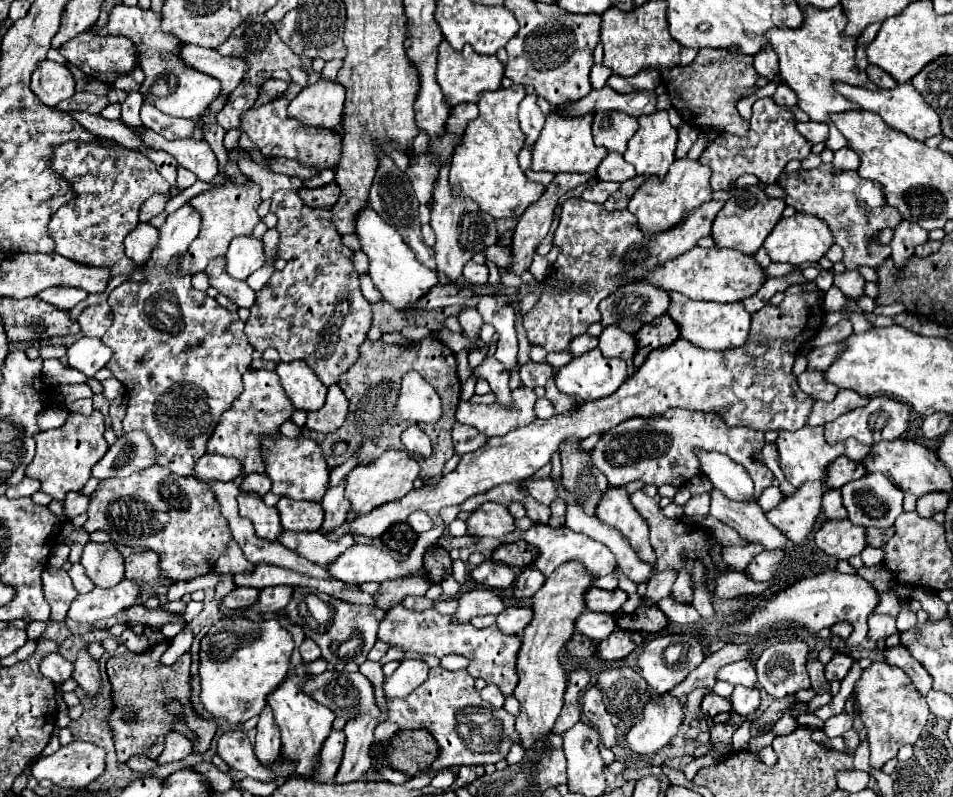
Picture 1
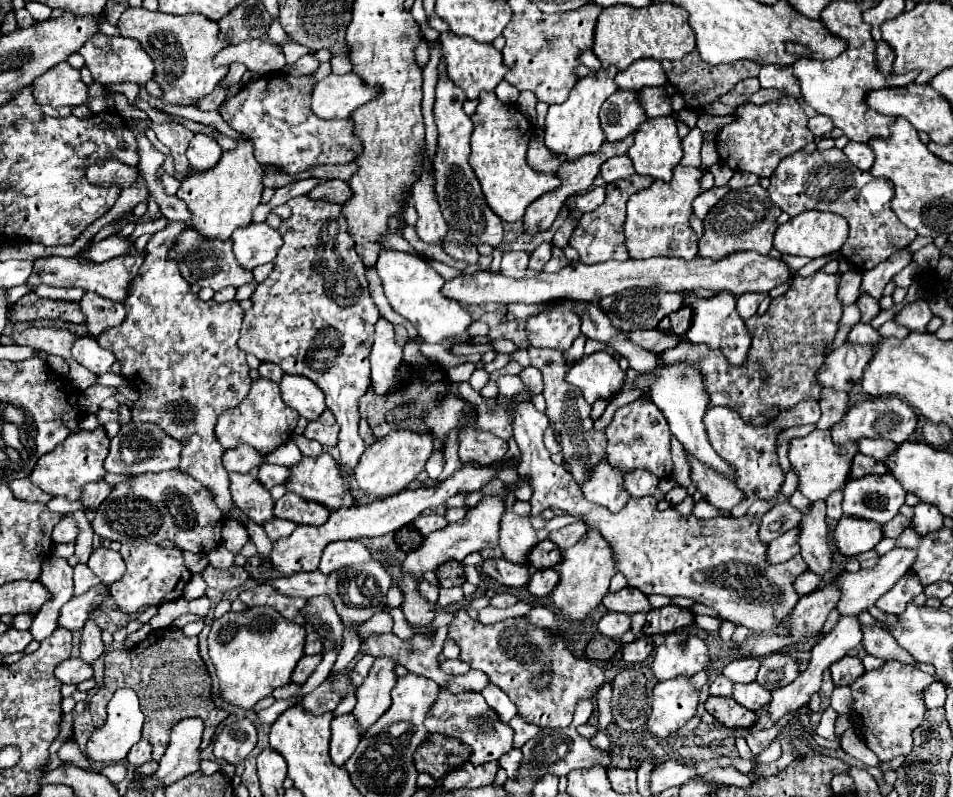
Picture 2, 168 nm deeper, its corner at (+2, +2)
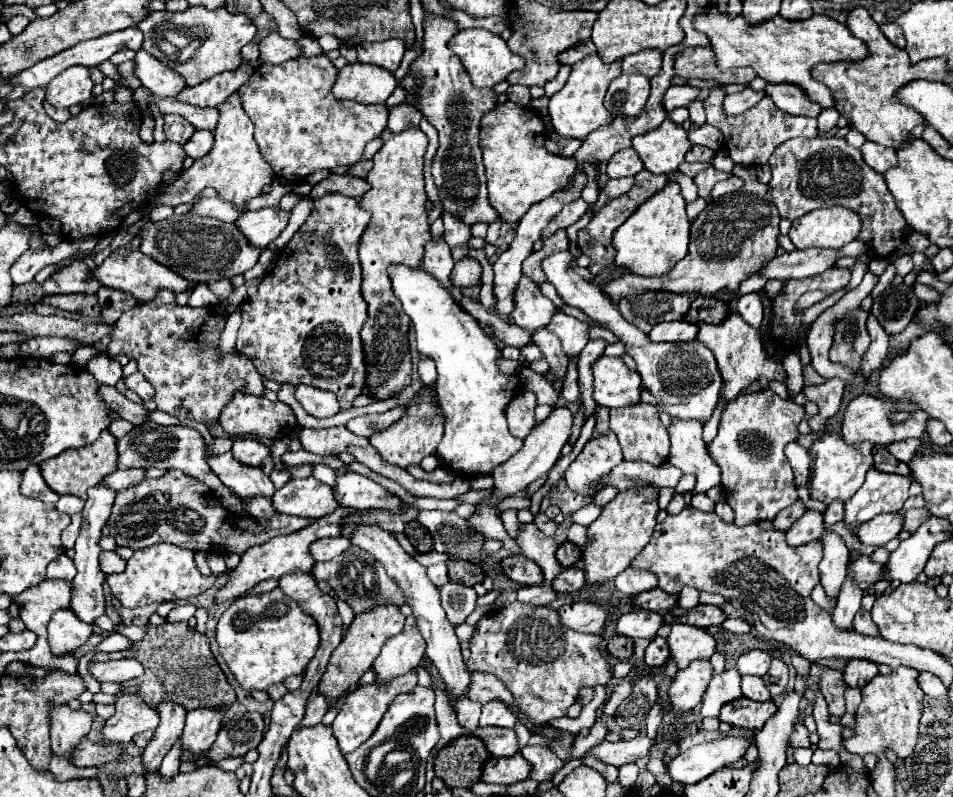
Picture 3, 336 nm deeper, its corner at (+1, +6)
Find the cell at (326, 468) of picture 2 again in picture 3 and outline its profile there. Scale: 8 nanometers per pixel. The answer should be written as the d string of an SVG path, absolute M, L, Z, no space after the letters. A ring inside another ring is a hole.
M345 472L335 478L333 486L335 498L341 506L355 508L355 510L399 510L401 500L387 492L383 486L373 482L367 476L361 476L357 472Z

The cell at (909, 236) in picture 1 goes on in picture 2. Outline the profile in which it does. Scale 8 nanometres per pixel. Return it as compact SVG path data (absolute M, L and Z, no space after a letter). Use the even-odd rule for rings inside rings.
M908 248L904 250L898 250L894 252L894 256L890 256L890 260L884 260L882 264L878 264L876 268L872 270L866 270L862 274L862 286L860 286L860 292L880 300L882 298L882 292L884 292L884 286L892 280L894 274L898 274L904 266L908 266L912 260Z

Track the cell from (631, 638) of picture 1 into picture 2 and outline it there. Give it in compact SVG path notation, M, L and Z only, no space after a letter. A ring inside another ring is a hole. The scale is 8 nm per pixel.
M644 636L628 646L622 646L622 656L626 662L644 662L652 650L654 650L654 640Z

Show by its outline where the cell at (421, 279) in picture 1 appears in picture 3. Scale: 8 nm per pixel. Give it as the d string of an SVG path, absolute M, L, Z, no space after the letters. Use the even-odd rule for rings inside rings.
M391 264L387 274L395 296L401 300L405 314L415 326L417 350L437 364L439 378L435 390L445 414L445 436L437 446L437 454L451 470L467 474L491 472L521 448L521 440L509 434L503 414L509 400L521 390L519 376L505 376L497 370L495 358L501 352L495 342L425 268Z

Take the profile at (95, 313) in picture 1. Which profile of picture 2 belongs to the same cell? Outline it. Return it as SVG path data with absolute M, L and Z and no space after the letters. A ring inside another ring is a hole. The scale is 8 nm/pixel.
M86 292L86 296L80 300L80 308L86 316L86 326L92 336L98 336L110 326L118 326L126 316L126 310L120 302L110 302L92 292Z

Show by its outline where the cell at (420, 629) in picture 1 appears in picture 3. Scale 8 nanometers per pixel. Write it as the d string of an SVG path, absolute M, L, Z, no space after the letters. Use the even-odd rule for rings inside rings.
M513 602L489 616L483 616L477 622L475 632L469 640L469 650L471 658L467 662L467 668L495 674L515 696L515 708L519 708L519 712L527 716L533 724L545 724L553 718L567 716L569 706L577 700L579 690L583 686L597 686L597 684L605 686L613 678L607 658L599 650L599 636L579 634L565 628L559 620L559 614L547 606L527 606Z

